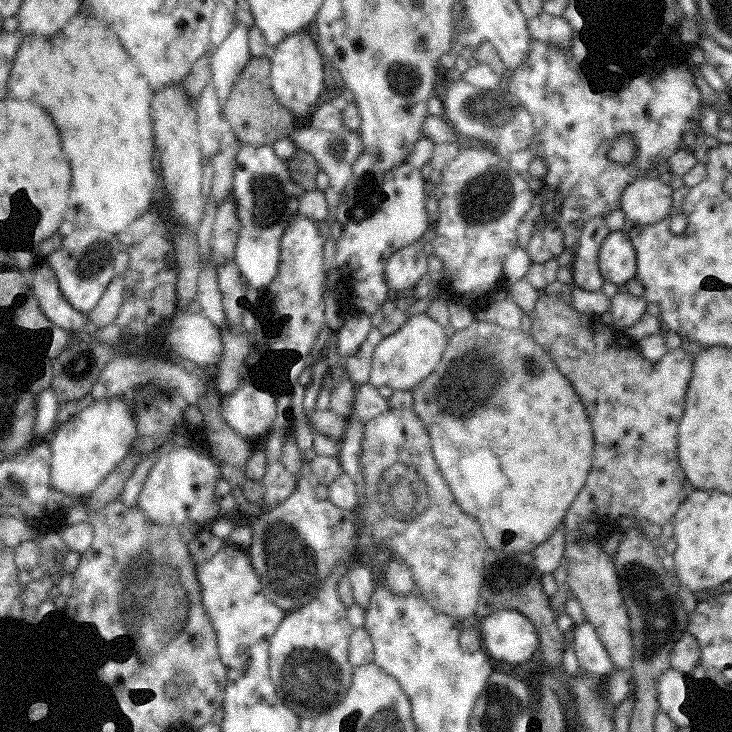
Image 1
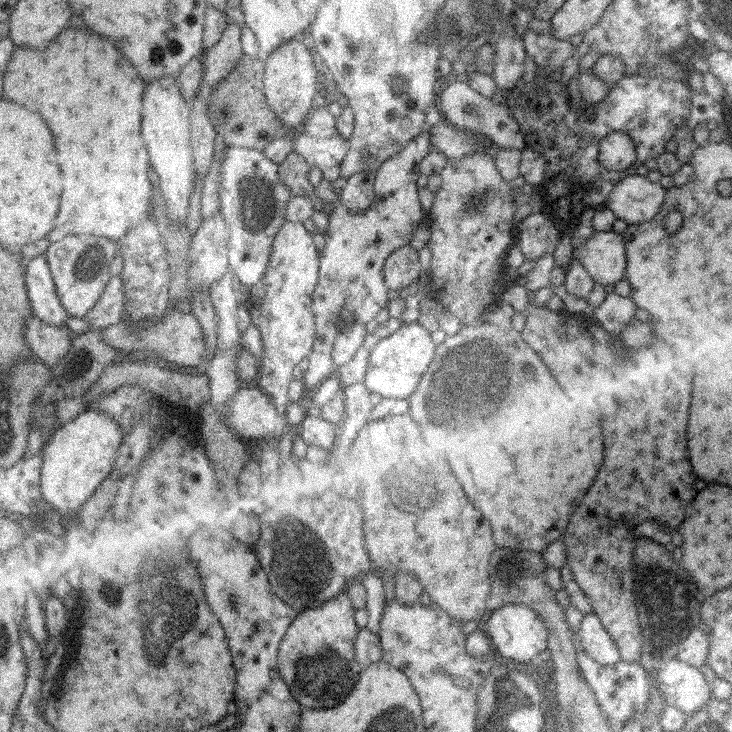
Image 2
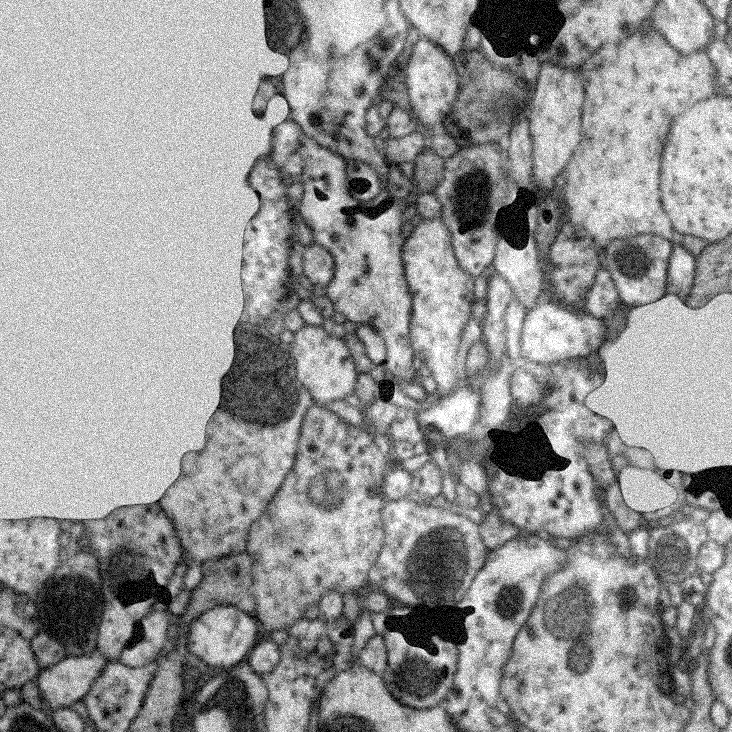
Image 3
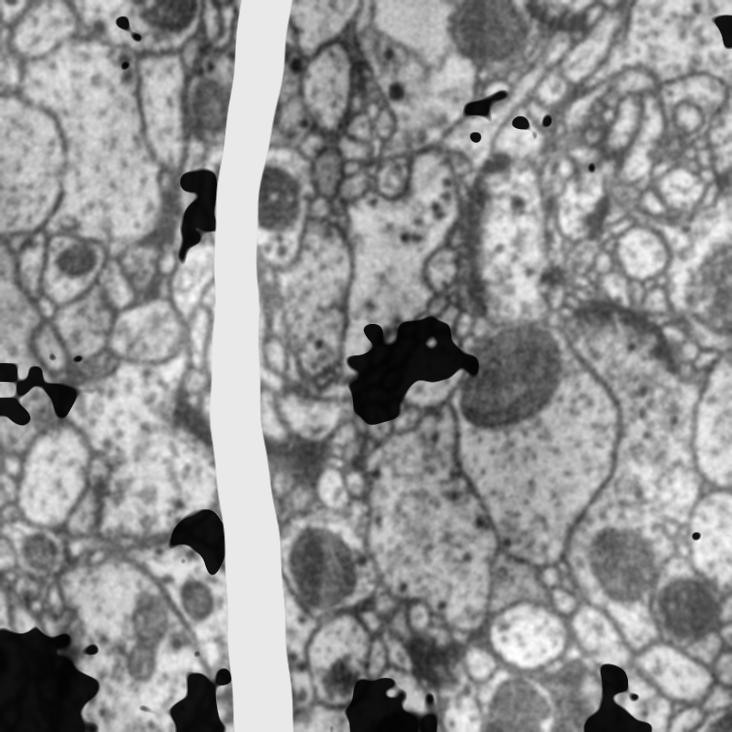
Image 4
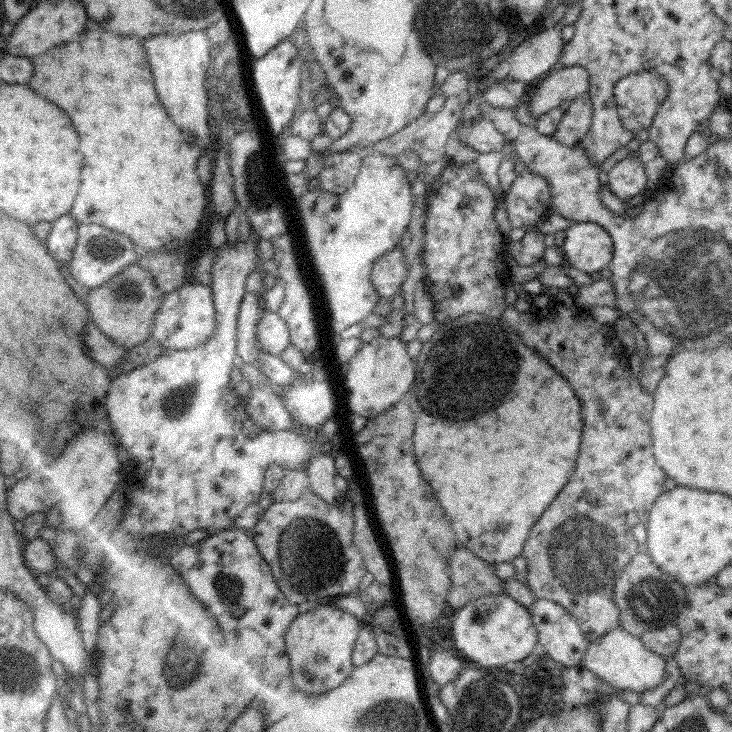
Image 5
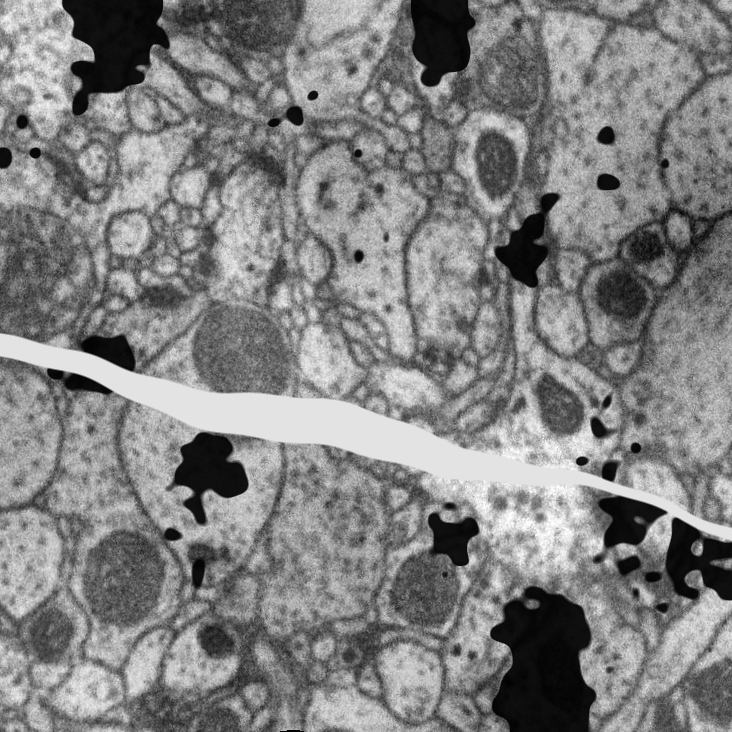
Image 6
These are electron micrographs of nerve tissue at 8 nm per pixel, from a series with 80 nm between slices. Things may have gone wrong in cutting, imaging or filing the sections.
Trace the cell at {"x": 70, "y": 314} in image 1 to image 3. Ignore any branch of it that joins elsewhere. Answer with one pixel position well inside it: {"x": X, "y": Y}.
{"x": 680, "y": 264}

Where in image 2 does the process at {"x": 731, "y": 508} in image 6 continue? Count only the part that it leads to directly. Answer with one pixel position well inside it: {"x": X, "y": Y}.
{"x": 17, "y": 490}

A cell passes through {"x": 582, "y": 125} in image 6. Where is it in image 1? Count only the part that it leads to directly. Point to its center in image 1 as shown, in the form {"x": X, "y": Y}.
{"x": 85, "y": 79}

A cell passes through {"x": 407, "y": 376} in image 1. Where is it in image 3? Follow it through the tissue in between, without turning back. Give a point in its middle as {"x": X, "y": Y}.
{"x": 324, "y": 368}

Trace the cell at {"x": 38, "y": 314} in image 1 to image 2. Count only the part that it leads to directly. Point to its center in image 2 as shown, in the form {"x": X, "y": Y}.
{"x": 52, "y": 343}

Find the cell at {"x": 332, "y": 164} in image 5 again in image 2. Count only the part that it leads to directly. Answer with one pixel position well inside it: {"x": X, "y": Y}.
{"x": 359, "y": 192}

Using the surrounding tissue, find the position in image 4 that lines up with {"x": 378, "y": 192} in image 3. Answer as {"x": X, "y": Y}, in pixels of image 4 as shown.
{"x": 377, "y": 193}

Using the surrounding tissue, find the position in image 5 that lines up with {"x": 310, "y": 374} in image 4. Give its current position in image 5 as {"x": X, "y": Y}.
{"x": 309, "y": 357}

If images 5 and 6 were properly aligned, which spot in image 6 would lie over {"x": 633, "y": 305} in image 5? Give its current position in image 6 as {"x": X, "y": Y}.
{"x": 85, "y": 296}

